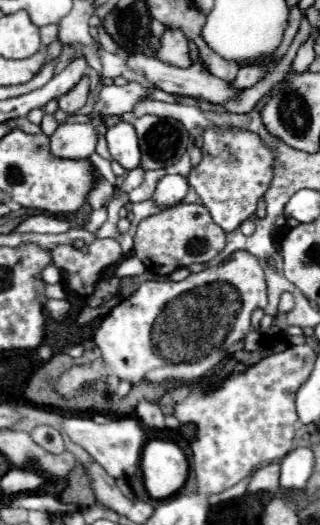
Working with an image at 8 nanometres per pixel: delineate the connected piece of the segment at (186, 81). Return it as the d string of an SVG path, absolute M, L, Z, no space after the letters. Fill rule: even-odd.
M132 53L132 55L128 55L126 65L128 65L132 71L140 73L142 77L146 77L152 85L156 85L158 89L168 91L168 93L180 93L180 95L190 95L190 97L204 97L204 99L210 101L210 103L224 103L224 101L228 101L230 97L234 97L234 95L240 93L240 91L232 89L226 81L222 81L222 79L214 77L212 73L208 73L208 69L206 69L206 65L200 61L200 57L198 57L198 61L196 61L194 65L190 65L188 69L178 69L178 67L172 67L172 65L162 63L162 61L156 59L156 57L148 57L148 55L144 55L144 53Z

